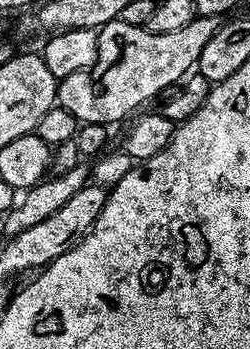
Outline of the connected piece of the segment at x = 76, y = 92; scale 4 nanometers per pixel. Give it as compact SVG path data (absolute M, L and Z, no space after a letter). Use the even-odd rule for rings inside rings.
M197 16L186 28L178 28L178 32L155 34L143 26L119 20L108 22L99 27L96 35L98 56L94 64L74 76L59 79L58 105L74 115L80 124L113 124L122 121L127 114L135 115L143 102L158 97L167 86L175 87L195 67L202 48L206 48L221 25L219 18Z

